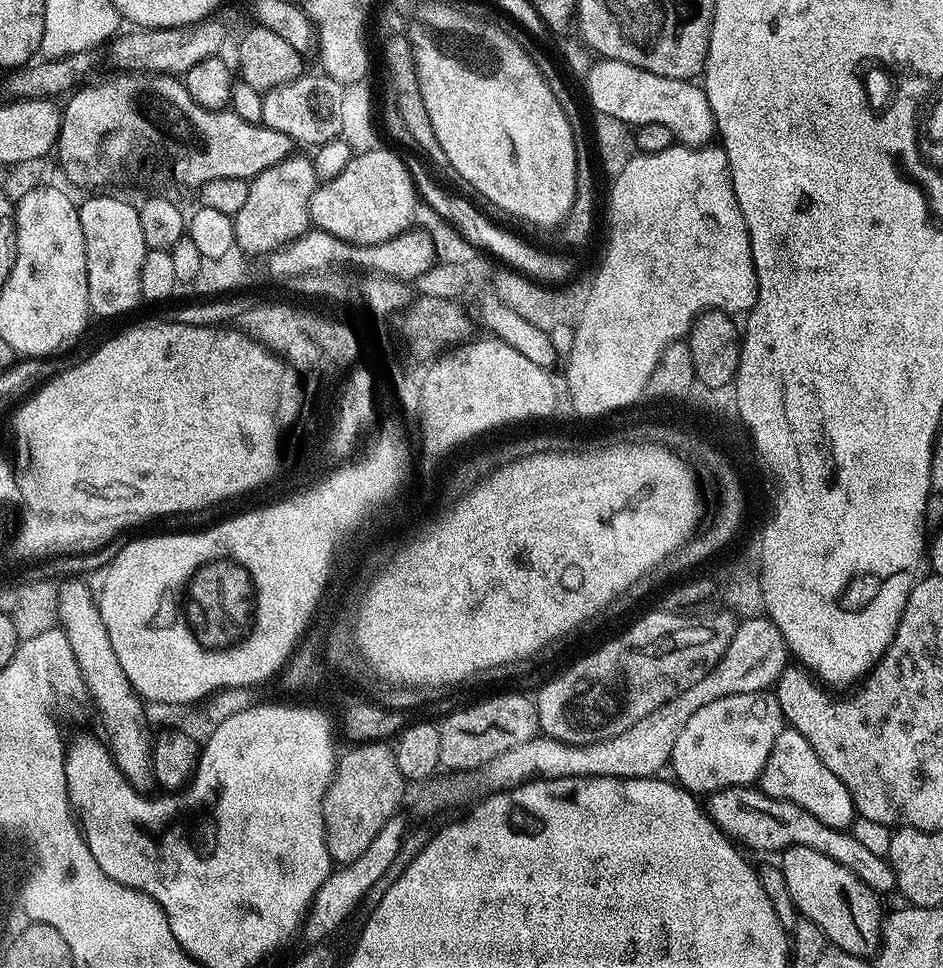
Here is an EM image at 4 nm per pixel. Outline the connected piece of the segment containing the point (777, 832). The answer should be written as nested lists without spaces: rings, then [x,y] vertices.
[[[734,786],[709,792],[706,796],[706,811],[729,840],[745,849],[753,848],[756,852],[773,854],[779,854],[786,848],[818,850],[818,854],[826,854],[826,858],[834,858],[834,862],[846,866],[846,870],[853,872],[859,880],[866,882],[866,886],[870,886],[878,894],[897,891],[894,870],[881,853],[879,856],[878,853],[872,852],[871,846],[863,844],[858,837],[851,836],[851,831],[826,826],[826,822],[802,810],[802,806],[786,802],[782,798],[770,798],[761,792],[759,787]]]

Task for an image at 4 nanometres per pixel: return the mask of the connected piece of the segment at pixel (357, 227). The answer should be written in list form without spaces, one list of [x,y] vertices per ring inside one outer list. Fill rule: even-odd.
[[[379,146],[369,153],[353,155],[336,178],[317,187],[308,203],[308,215],[319,231],[329,232],[339,240],[363,246],[389,240],[391,236],[407,229],[413,223],[411,210],[396,205],[400,184],[406,190],[411,189],[412,177],[402,175],[402,160],[399,155],[395,156],[394,153],[384,150]]]

